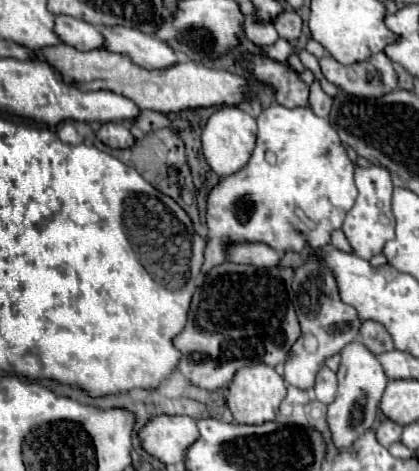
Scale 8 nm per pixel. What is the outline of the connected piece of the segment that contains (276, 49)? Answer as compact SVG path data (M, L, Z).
M279 38L275 44L271 44L271 46L267 46L267 48L261 48L269 58L273 58L273 60L277 60L277 62L287 62L287 58L289 58L289 54L291 54L291 44L287 42L287 40L283 40L283 38Z

